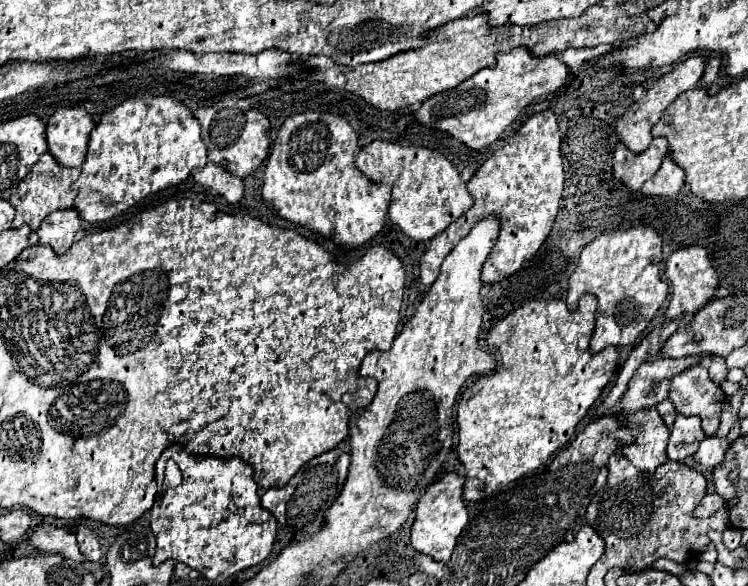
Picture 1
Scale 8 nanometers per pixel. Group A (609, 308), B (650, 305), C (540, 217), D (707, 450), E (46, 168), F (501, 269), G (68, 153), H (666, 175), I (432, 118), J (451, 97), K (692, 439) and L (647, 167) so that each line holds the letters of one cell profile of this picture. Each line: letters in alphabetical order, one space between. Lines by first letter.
A B
C F
D
E
G
H
I J
K
L

